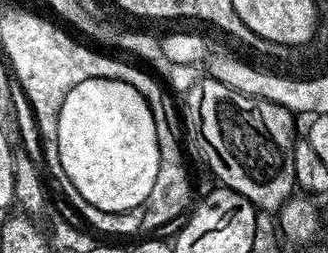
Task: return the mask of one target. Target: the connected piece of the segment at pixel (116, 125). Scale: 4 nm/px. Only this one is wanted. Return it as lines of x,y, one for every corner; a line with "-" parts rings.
96,77
71,89
58,121
58,162
73,190
99,211
123,212
145,204
159,172
159,143
151,107
122,81

